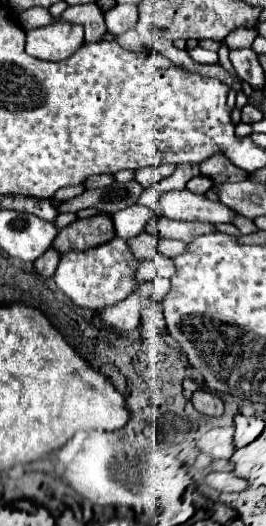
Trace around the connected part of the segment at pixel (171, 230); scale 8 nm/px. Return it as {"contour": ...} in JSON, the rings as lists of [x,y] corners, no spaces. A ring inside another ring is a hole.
{"contour":[[[160,218],[160,220],[152,220],[148,224],[148,230],[156,230],[162,238],[172,238],[172,240],[182,240],[182,242],[190,242],[196,236],[202,234],[212,234],[218,232],[214,224],[202,224],[202,222],[178,222],[178,220],[168,220],[168,218]]]}

